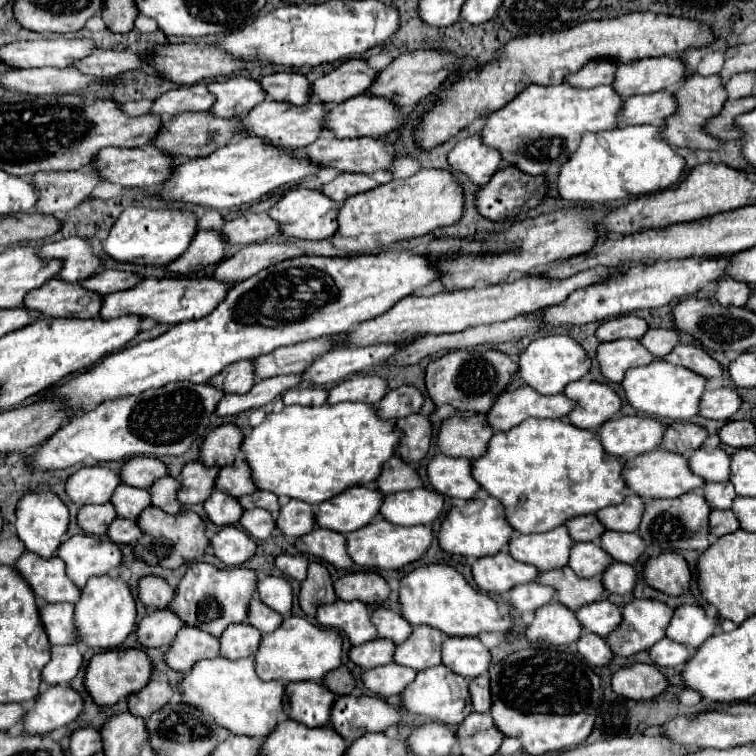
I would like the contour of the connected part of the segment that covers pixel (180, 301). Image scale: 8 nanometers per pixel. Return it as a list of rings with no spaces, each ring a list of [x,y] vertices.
[[[204,274],[204,276],[164,276],[164,278],[146,278],[140,284],[136,284],[130,290],[114,292],[110,296],[104,296],[104,306],[100,316],[102,318],[114,318],[124,314],[138,314],[142,318],[154,318],[156,322],[184,322],[184,320],[198,320],[202,316],[208,316],[228,294],[228,290],[236,282],[224,282],[216,276]]]

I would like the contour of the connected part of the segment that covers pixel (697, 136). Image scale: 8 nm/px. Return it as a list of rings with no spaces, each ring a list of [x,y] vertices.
[[[692,74],[686,80],[686,84],[680,90],[676,90],[674,94],[678,100],[678,112],[666,120],[666,140],[670,140],[670,146],[674,146],[674,148],[688,146],[688,148],[700,148],[700,150],[718,150],[720,146],[724,146],[724,140],[714,138],[706,132],[706,122],[712,116],[718,116],[724,102],[728,100],[728,92],[724,88],[720,76]]]

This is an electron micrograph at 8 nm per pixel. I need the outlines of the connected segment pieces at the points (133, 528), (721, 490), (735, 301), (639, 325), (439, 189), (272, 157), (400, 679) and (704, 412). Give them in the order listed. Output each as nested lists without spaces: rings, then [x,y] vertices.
[[[116,518],[116,520],[108,526],[106,536],[108,536],[112,542],[116,542],[116,544],[132,544],[134,540],[138,540],[140,530],[138,530],[136,522]]]
[[[708,482],[704,486],[704,498],[706,498],[708,506],[714,510],[728,510],[732,506],[734,496],[736,496],[736,492],[730,482],[718,482],[718,484]]]
[[[724,278],[718,282],[718,288],[716,288],[716,302],[724,308],[728,306],[744,306],[746,300],[750,296],[750,288],[746,282],[740,282],[740,280],[734,280],[734,278]]]
[[[616,316],[608,318],[596,330],[596,338],[600,342],[612,342],[618,338],[636,338],[640,340],[648,330],[648,324],[638,316]]]
[[[422,168],[418,174],[406,180],[392,180],[388,184],[380,184],[378,188],[376,186],[378,182],[370,174],[342,172],[322,188],[322,192],[326,192],[326,196],[330,196],[336,202],[344,202],[348,198],[340,208],[340,226],[332,238],[332,244],[336,248],[346,250],[350,254],[378,252],[390,242],[422,236],[436,228],[452,226],[462,218],[464,188],[452,170]]]
[[[244,136],[242,140],[234,140],[224,148],[212,152],[206,158],[186,160],[184,164],[174,168],[174,174],[162,186],[158,194],[168,202],[186,202],[186,204],[200,204],[208,208],[232,208],[242,206],[260,196],[276,190],[282,184],[302,180],[310,174],[316,174],[324,166],[310,164],[306,158],[292,156],[292,148],[280,148],[268,144],[258,136]]]
[[[386,664],[386,666],[378,666],[378,668],[370,668],[362,674],[362,682],[364,686],[382,698],[388,696],[396,696],[402,692],[402,688],[406,688],[406,684],[410,684],[410,680],[414,680],[416,670],[400,666],[400,664]]]
[[[718,388],[706,390],[700,398],[698,414],[712,420],[728,420],[740,408],[740,398],[734,388]]]

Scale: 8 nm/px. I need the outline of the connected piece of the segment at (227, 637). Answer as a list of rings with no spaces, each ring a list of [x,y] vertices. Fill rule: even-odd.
[[[246,622],[230,624],[220,636],[220,656],[228,660],[250,658],[250,654],[254,654],[258,648],[260,636],[262,634]],[[250,638],[252,638],[252,652],[250,652]]]

